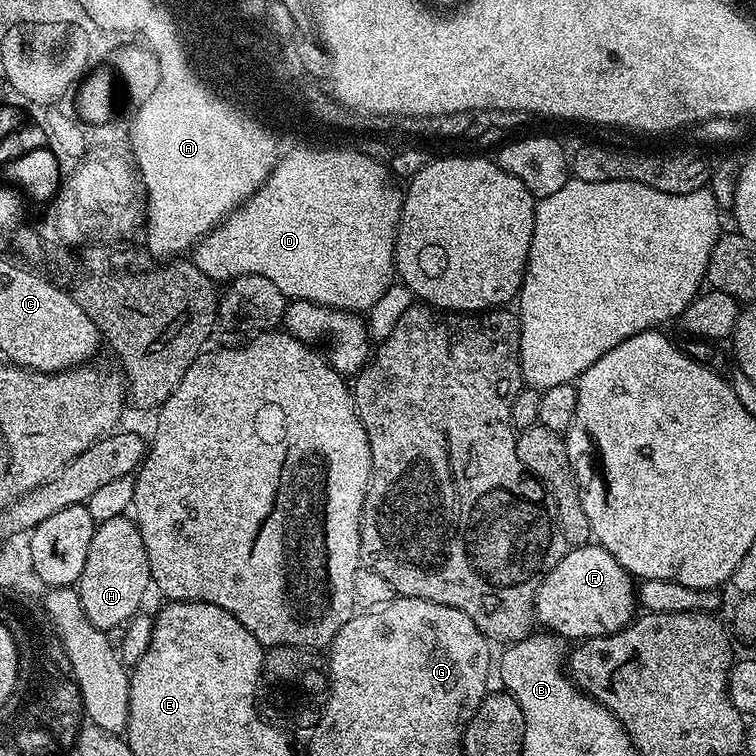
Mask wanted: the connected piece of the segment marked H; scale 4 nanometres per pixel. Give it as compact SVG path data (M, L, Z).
M128 514L101 519L94 538L90 538L90 551L86 554L86 566L82 566L78 585L82 610L88 621L105 630L127 625L141 611L140 603L152 587L150 562L135 519Z

